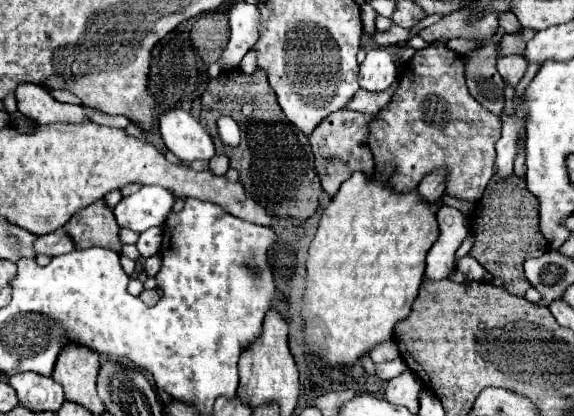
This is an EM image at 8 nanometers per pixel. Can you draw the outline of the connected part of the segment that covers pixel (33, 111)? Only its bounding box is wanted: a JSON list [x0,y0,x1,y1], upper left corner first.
[16,83,86,123]

